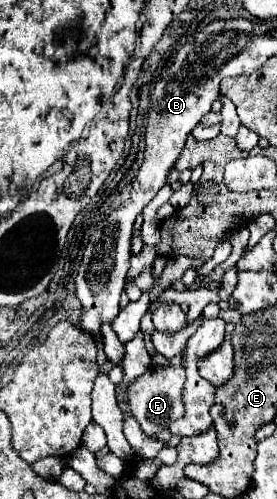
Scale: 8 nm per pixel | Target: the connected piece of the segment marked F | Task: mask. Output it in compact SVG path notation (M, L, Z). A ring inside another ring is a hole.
M149 367L133 385L129 385L129 407L131 415L139 421L145 435L153 435L157 431L165 431L175 419L183 417L183 383L185 369L183 367Z

